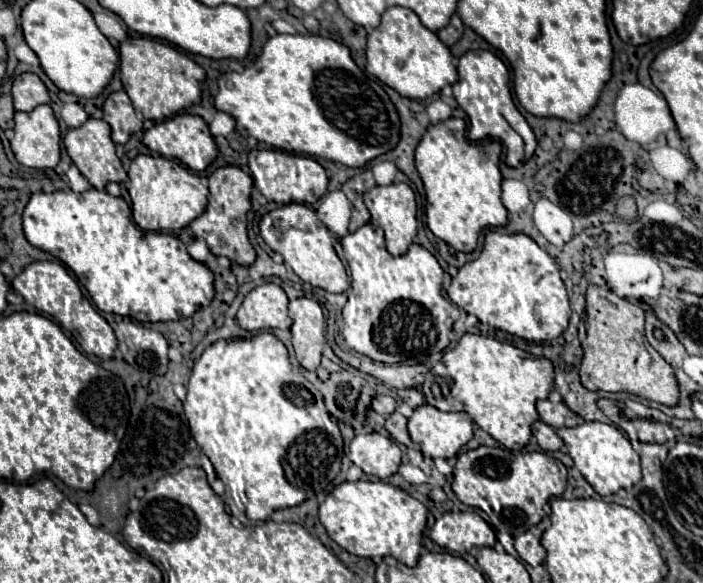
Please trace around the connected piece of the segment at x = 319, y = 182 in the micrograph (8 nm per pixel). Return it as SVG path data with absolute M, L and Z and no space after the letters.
M252 150L248 154L248 168L254 178L254 186L276 204L314 204L316 200L320 200L328 186L328 176L314 158L282 150Z

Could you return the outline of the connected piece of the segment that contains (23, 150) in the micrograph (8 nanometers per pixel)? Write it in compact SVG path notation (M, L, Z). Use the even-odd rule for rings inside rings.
M40 104L32 112L16 112L14 122L14 138L10 140L10 146L16 160L28 168L54 168L60 162L60 128L52 108Z

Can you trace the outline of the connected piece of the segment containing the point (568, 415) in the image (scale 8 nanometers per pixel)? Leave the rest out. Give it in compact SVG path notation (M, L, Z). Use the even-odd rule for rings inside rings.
M540 400L536 404L536 410L540 414L540 420L548 422L548 426L552 426L552 428L564 428L564 426L572 428L578 424L576 414L564 402L552 404L550 400Z

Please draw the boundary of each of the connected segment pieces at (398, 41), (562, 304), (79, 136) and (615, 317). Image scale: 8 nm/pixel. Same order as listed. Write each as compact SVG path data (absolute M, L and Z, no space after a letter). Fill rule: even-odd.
M402 6L388 8L382 14L380 26L368 34L366 72L406 98L428 98L430 94L440 92L446 84L454 84L458 80L450 50L434 32L422 26L420 18L410 8Z
M488 230L484 246L474 262L466 262L448 288L454 304L478 316L482 324L500 328L528 342L558 338L568 328L570 306L560 268L554 258L526 234L502 234Z
M88 118L80 128L72 128L66 132L64 136L64 146L68 156L72 158L72 162L76 164L76 168L88 178L88 182L92 184L92 188L96 190L104 190L108 182L124 182L126 180L126 172L122 168L120 158L116 156L116 148L114 142L110 138L110 126L104 120L96 120L96 118Z
M588 286L586 292L586 330L592 354L584 354L580 382L586 390L628 392L662 404L678 402L678 384L672 366L652 350L644 336L644 312L640 306L616 296L608 288Z

